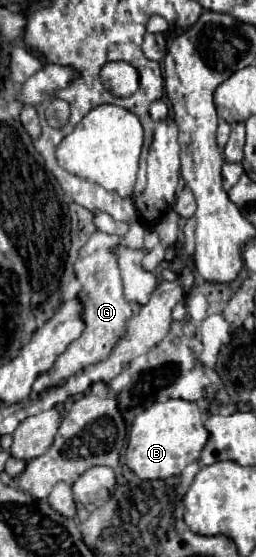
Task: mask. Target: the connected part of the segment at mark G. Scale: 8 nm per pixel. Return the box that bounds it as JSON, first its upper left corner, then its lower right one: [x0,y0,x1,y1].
[34,221,144,393]

